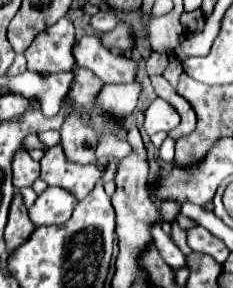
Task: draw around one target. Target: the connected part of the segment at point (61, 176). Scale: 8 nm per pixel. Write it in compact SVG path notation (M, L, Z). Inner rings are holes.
M54 145L50 147L44 157L40 159L42 165L42 179L48 185L54 187L62 187L66 191L72 191L76 195L76 199L84 199L92 187L96 185L96 181L100 179L100 175L104 175L104 167L106 167L108 159L102 157L90 165L80 165L80 163L72 163L66 159L62 145Z

